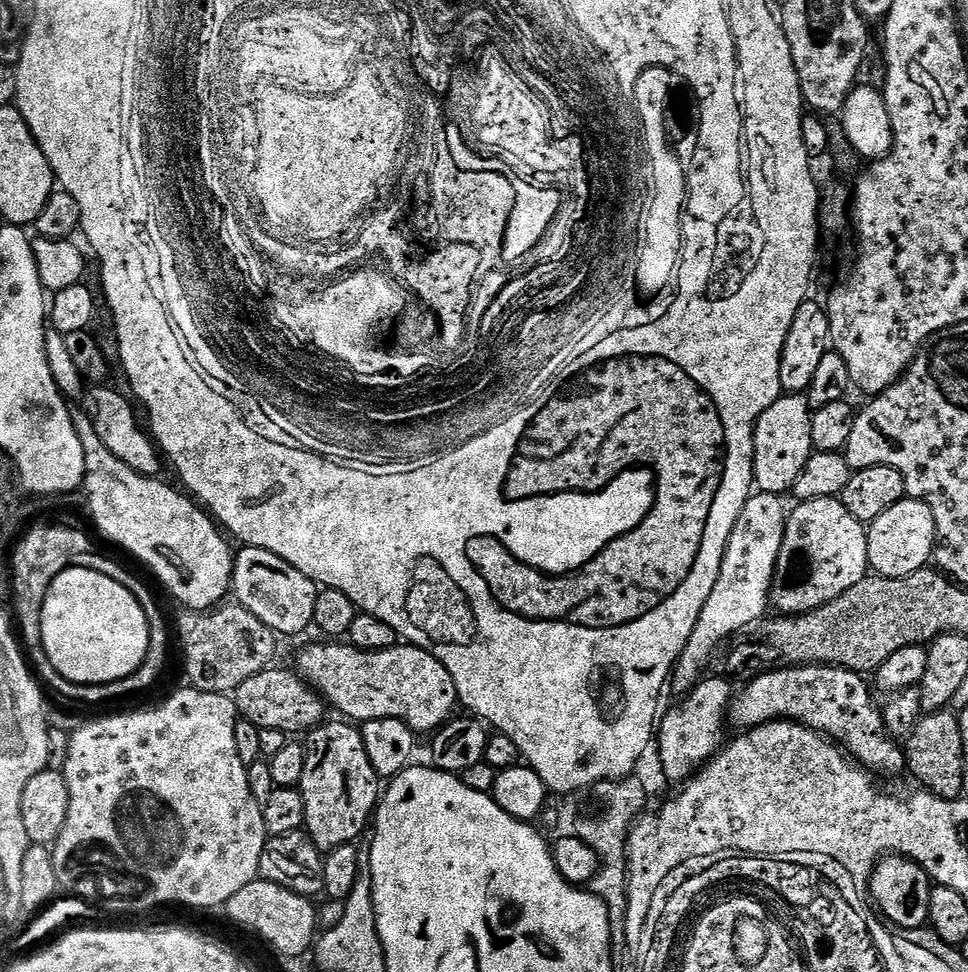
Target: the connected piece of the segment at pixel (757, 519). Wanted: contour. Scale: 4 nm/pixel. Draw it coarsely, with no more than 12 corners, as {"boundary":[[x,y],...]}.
{"boundary":[[748,497],[670,688],[691,692],[722,642],[765,619],[788,512]]}

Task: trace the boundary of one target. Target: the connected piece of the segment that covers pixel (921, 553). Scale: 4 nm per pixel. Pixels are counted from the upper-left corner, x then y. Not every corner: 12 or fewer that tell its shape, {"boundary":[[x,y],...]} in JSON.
{"boundary":[[905,498],[867,525],[877,576],[929,567],[938,547],[932,507]]}

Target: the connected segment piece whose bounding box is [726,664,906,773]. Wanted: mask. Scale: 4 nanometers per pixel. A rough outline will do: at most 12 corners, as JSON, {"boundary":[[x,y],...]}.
{"boundary":[[836,665],[761,672],[729,703],[748,731],[795,720],[869,770],[904,772],[861,673]]}

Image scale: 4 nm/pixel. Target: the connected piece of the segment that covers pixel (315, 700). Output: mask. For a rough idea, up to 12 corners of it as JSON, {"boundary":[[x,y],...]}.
{"boundary":[[263,670],[234,693],[264,732],[306,734],[327,710],[295,671]]}

